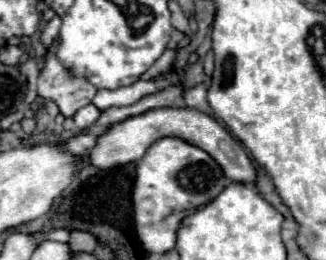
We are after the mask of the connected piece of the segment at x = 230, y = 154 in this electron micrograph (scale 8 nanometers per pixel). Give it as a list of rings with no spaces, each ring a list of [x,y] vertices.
[[[180,107],[180,109],[152,109],[144,115],[136,115],[132,119],[126,119],[124,123],[118,123],[116,127],[110,127],[106,135],[102,135],[96,143],[96,147],[90,151],[90,163],[100,167],[100,169],[112,169],[114,165],[126,165],[132,161],[140,161],[148,147],[156,143],[162,137],[178,137],[202,151],[206,151],[224,171],[224,175],[232,181],[240,183],[256,183],[256,167],[252,159],[248,157],[244,145],[232,137],[224,127],[220,127],[210,115],[190,109],[190,107]]]

